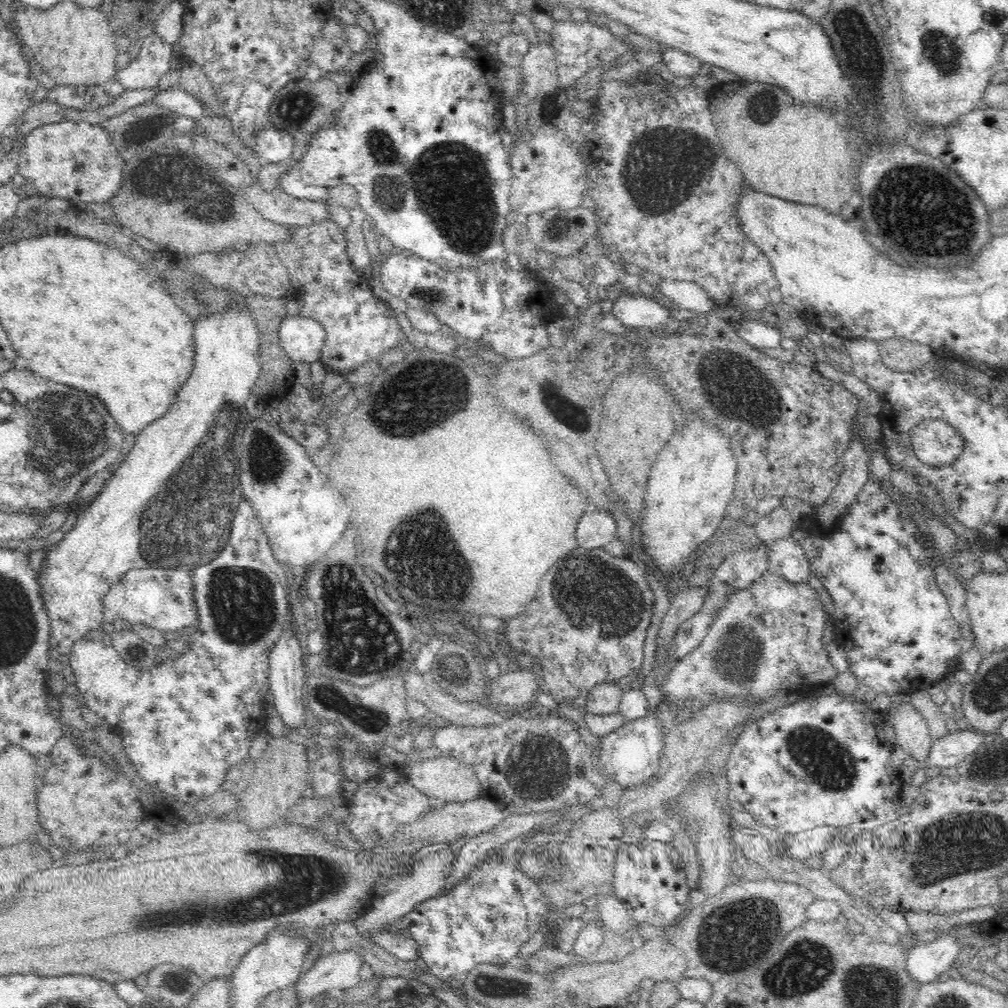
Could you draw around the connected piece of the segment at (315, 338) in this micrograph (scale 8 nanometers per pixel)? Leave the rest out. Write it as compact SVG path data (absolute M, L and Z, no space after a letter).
M298 314L284 317L277 333L281 347L293 362L310 364L319 360L327 331L317 320Z

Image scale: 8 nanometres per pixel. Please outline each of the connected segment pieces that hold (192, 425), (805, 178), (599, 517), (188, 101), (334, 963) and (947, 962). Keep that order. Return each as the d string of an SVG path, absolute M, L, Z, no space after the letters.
M228 308L221 313L202 315L196 322L196 326L194 326L193 337L195 340L193 369L186 382L182 384L182 388L177 394L176 402L174 402L173 406L170 406L170 410L162 418L150 422L146 428L136 434L134 446L121 462L119 468L113 472L112 478L106 483L104 490L92 502L78 510L77 521L74 526L64 534L60 541L47 548L45 563L41 574L37 576L37 581L43 605L50 619L50 645L60 655L69 655L74 643L80 641L90 631L101 628L105 620L103 617L104 597L110 588L114 584L118 584L129 570L146 567L170 567L171 569L188 571L198 565L204 566L206 563L212 562L212 559L222 552L222 547L229 541L228 537L231 533L232 521L239 502L242 500L240 496L241 482L238 474L238 464L239 458L242 458L242 450L238 450L238 446L242 443L243 432L247 423L251 420L248 411L246 411L246 400L253 394L253 388L261 374L259 357L261 340L259 339L256 323L250 317L250 311L244 308Z
M740 79L721 84L707 91L709 109L718 129L717 134L722 138L726 158L738 162L746 182L758 193L838 212L842 204L855 193L854 187L858 182L854 172L853 150L830 109L812 104L796 106L794 98L790 98L784 88L765 82L751 83Z
M586 512L578 524L578 544L586 550L606 546L616 536L616 520L608 512Z
M173 86L167 88L167 90L160 91L152 100L152 104L156 106L163 106L179 114L179 116L188 116L195 120L204 118L205 108L192 93L181 89L179 86Z
M331 950L330 956L323 956L297 978L292 986L300 1003L310 1000L316 994L343 991L360 985L358 972L365 962L355 951Z
M940 935L934 941L914 945L907 952L906 968L912 979L924 984L936 982L954 964L960 945L952 937Z

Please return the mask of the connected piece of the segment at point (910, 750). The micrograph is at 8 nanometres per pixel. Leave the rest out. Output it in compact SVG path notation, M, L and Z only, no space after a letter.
M903 703L890 712L885 721L894 726L896 745L919 764L926 762L933 741L924 716L910 703Z

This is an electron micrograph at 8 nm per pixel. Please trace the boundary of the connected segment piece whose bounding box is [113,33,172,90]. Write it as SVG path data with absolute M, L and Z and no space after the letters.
M152 33L143 40L139 55L126 68L118 69L113 80L125 90L155 88L161 76L171 69L171 61L172 44Z

